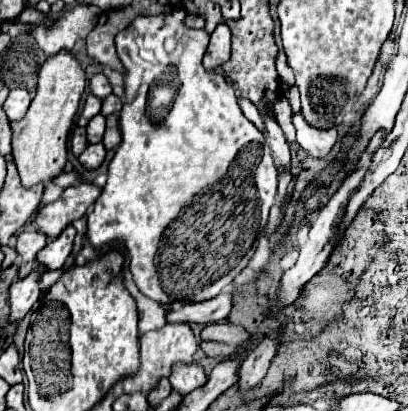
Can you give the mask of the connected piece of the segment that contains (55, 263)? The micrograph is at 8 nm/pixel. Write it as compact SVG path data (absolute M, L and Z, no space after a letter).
M68 225L60 237L56 237L54 241L48 241L48 245L38 251L36 255L36 265L44 267L44 273L50 273L54 269L62 269L66 263L66 257L72 251L72 243L74 243L74 227Z

